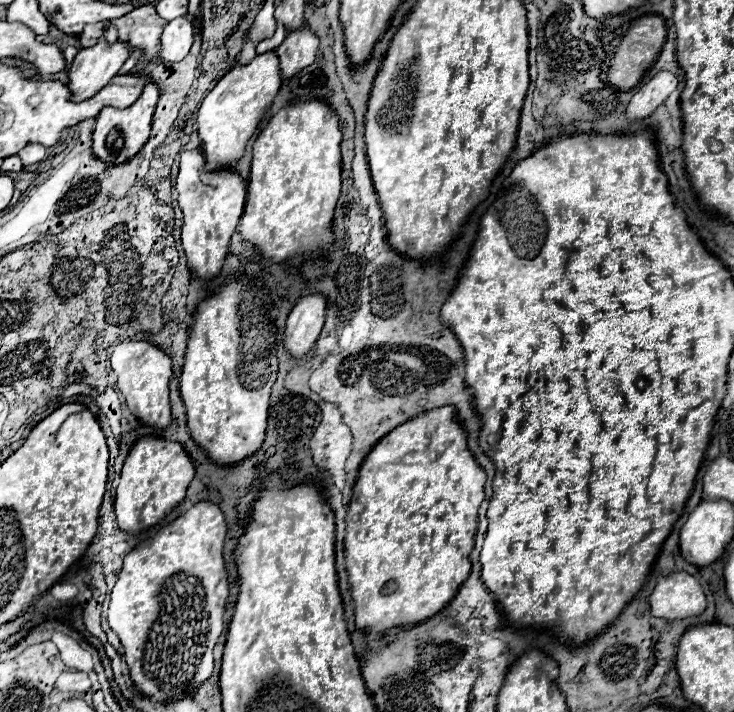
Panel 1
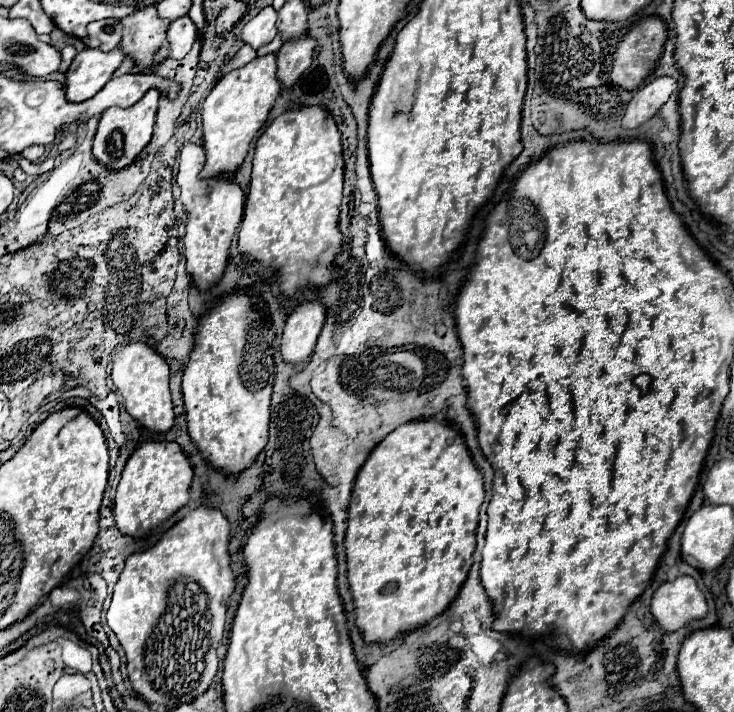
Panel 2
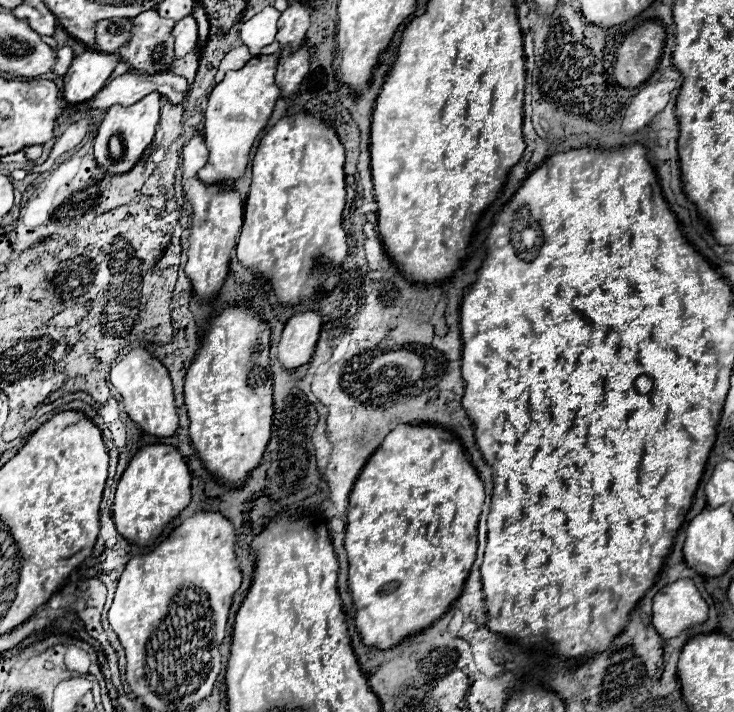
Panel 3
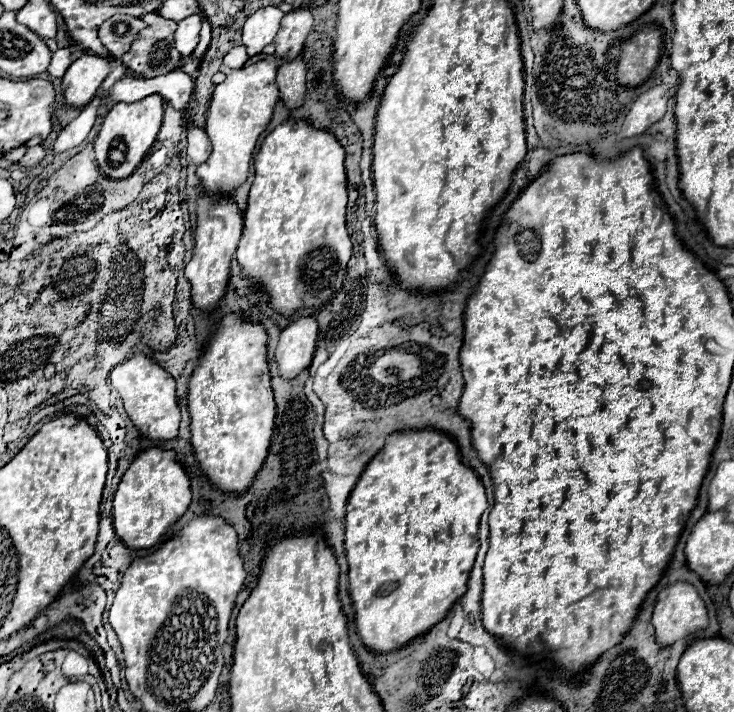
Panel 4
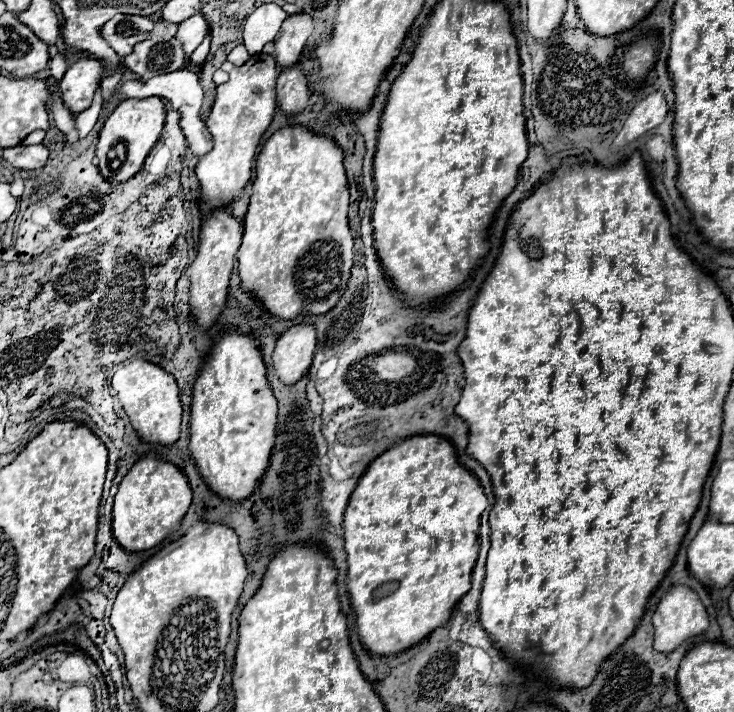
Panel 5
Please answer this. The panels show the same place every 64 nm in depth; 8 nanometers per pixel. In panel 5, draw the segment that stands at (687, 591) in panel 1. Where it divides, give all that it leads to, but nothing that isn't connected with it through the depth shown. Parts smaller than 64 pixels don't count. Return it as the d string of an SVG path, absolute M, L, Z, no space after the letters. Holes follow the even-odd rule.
M672 586L662 600L658 602L658 608L652 616L652 624L654 624L654 648L658 652L672 652L674 648L678 648L686 638L698 636L702 632L706 632L708 628L708 614L704 604L700 602L698 594L688 588L688 586Z

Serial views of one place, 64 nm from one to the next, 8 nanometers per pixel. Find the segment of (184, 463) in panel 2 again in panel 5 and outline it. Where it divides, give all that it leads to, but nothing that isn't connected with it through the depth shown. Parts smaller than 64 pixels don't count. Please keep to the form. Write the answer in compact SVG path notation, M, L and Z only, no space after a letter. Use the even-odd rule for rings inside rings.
M158 454L138 460L118 486L112 508L112 532L120 546L128 552L154 548L172 534L192 504L192 490L182 470Z

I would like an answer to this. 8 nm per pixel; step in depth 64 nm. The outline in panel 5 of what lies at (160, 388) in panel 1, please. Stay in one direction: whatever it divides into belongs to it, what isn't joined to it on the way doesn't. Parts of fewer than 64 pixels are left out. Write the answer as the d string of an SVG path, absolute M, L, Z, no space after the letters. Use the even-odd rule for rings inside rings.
M142 358L120 366L112 376L112 388L118 392L120 404L126 410L130 424L140 434L144 442L158 442L170 446L180 436L182 404L178 398L178 386L172 374L164 372L160 366L146 362Z

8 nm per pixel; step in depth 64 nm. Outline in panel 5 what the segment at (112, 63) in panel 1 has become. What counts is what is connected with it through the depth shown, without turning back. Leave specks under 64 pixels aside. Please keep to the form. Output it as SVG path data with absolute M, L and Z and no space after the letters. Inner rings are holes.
M82 58L74 62L60 80L60 90L66 108L74 114L84 112L92 104L92 96L102 76L104 76L104 64L100 60Z

